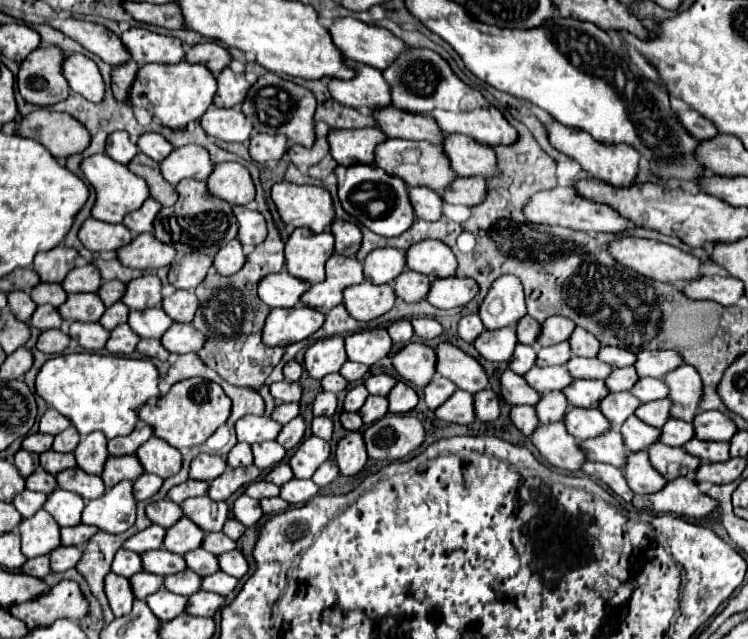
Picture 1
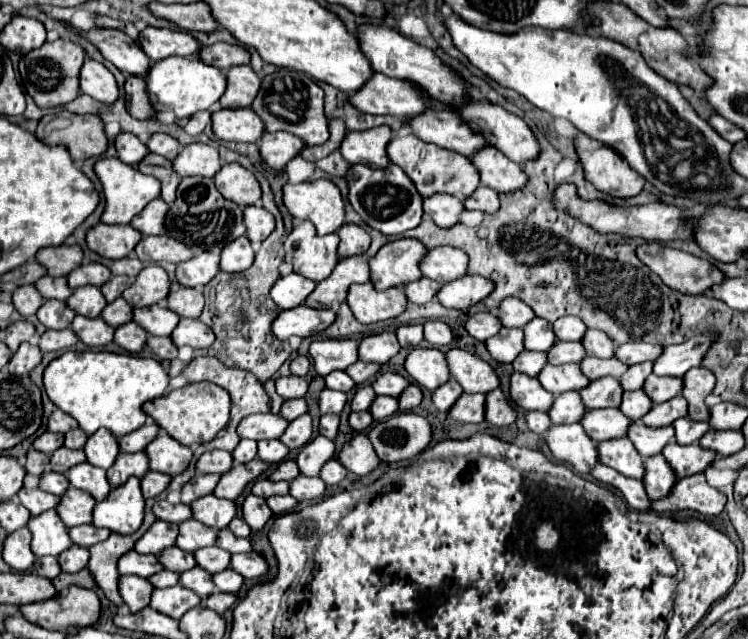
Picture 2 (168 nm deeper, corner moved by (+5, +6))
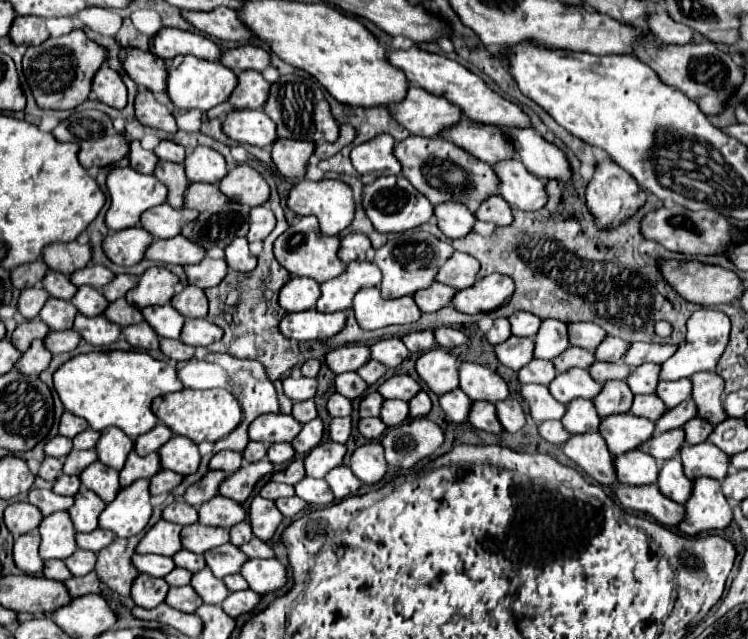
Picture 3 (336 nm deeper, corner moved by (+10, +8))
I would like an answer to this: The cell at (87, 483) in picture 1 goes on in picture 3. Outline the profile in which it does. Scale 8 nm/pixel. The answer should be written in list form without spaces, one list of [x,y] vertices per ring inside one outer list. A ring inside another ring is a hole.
[[[96,461],[90,467],[84,469],[84,473],[80,473],[80,481],[82,487],[96,491],[96,495],[110,503],[116,499],[116,493],[120,491],[120,483],[118,483],[118,471],[112,467],[106,467],[104,463]]]

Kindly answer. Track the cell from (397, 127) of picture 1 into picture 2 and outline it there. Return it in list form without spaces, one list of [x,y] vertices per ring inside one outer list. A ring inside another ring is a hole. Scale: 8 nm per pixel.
[[[429,109],[425,115],[417,115],[417,119],[405,119],[405,123],[419,139],[453,149],[465,157],[489,145],[481,133],[473,131],[455,111],[449,109]]]

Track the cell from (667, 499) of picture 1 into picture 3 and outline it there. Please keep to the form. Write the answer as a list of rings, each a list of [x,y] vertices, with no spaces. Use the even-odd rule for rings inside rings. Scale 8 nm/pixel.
[[[700,477],[694,481],[692,497],[688,499],[686,519],[680,523],[680,531],[694,537],[702,531],[726,529],[732,521],[732,509],[720,489],[718,479]]]

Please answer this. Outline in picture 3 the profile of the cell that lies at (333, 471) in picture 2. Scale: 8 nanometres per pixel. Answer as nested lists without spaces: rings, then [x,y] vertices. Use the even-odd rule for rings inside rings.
[[[346,465],[332,469],[326,475],[326,481],[328,481],[332,493],[336,495],[336,499],[346,499],[348,495],[354,495],[362,487],[362,481]]]

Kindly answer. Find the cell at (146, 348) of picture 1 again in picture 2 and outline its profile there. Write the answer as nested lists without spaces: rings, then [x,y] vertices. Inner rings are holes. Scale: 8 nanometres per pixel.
[[[149,337],[147,347],[161,359],[171,361],[177,357],[177,347],[173,345],[173,341],[169,337]]]

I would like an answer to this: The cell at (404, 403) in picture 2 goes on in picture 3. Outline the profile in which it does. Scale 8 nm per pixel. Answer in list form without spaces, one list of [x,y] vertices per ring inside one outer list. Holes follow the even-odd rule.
[[[420,391],[410,401],[410,417],[424,417],[424,415],[430,413],[430,409],[432,409],[432,401],[430,401],[430,397],[424,391]]]

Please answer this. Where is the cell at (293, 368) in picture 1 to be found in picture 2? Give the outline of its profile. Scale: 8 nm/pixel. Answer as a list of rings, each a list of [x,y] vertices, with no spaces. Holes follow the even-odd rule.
[[[299,355],[299,357],[295,357],[295,359],[291,361],[289,369],[291,369],[291,375],[303,377],[303,375],[307,375],[307,371],[309,371],[309,359],[303,357],[303,355]]]

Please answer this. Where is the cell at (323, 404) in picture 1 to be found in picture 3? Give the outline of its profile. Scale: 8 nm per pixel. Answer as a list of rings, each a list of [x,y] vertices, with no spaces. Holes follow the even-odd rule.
[[[334,393],[328,401],[328,411],[332,417],[350,417],[352,415],[352,401],[348,401],[340,393]]]

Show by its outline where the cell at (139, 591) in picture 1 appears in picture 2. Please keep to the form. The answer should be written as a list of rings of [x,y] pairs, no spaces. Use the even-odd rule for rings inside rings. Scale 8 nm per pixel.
[[[167,569],[149,577],[149,583],[153,583],[153,587],[171,587],[177,581],[179,581],[179,573],[173,573],[173,571],[167,571]]]

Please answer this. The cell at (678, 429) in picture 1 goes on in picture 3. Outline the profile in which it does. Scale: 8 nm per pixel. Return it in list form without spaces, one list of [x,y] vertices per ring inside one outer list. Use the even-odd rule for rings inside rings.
[[[694,417],[692,421],[688,421],[684,425],[684,431],[686,431],[686,443],[690,445],[696,445],[696,443],[702,443],[708,439],[708,435],[712,433],[712,425],[708,421],[704,421],[702,417]]]

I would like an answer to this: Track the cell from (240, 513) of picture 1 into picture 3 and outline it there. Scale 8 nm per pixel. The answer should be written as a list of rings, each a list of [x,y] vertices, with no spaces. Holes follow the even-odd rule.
[[[254,497],[250,505],[250,525],[258,539],[270,541],[282,521],[282,513],[276,509],[274,501],[264,497]]]

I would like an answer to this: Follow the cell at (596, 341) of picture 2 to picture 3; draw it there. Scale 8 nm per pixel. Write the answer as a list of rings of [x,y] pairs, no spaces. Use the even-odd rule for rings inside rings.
[[[606,337],[598,349],[596,349],[596,357],[600,361],[610,361],[610,363],[620,363],[624,353],[628,351],[628,343],[618,339],[618,337]]]

